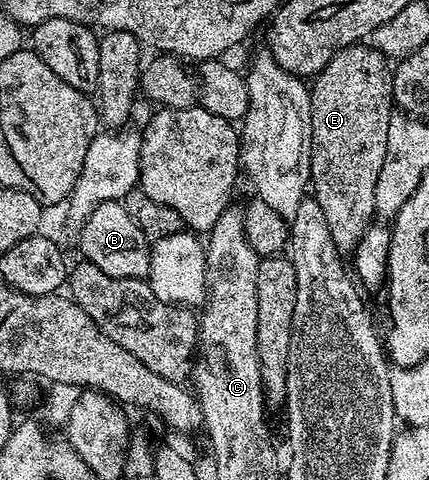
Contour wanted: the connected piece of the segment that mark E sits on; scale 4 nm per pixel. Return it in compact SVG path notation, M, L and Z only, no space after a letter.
M366 42L350 45L340 50L324 66L324 70L313 77L310 88L312 102L312 150L310 151L310 183L313 199L324 210L328 221L328 232L339 253L350 254L358 247L360 238L370 229L375 219L376 182L384 166L386 147L390 137L392 120L390 108L394 103L394 78L387 57Z

